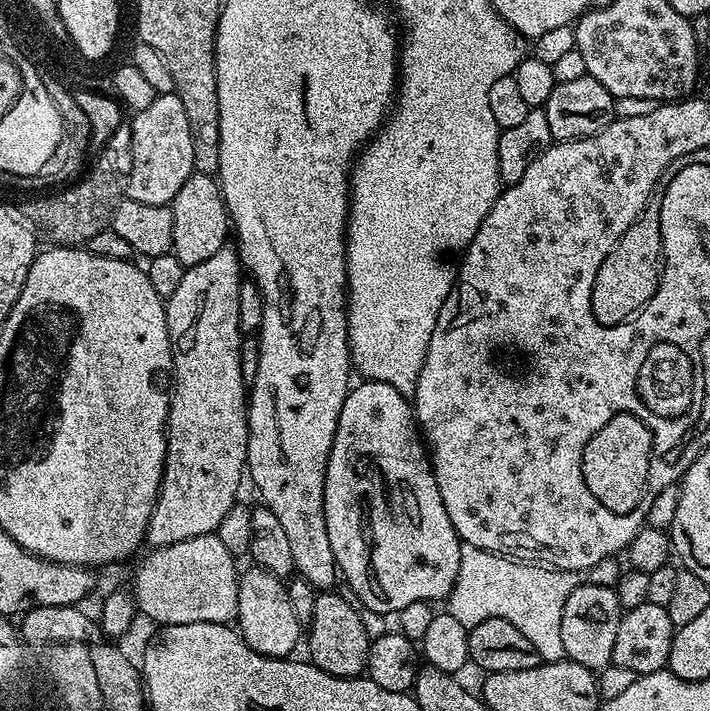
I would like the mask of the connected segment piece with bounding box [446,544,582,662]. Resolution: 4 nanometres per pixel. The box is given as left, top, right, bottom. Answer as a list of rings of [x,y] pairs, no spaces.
[[[464,544],[458,578],[448,595],[446,610],[469,629],[486,622],[486,618],[506,618],[534,642],[541,661],[563,660],[562,606],[566,606],[566,598],[581,583],[581,573],[561,572],[539,562],[525,562]]]

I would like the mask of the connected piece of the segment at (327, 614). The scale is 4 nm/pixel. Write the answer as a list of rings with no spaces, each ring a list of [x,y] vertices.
[[[324,590],[317,595],[313,618],[306,625],[306,644],[307,640],[307,659],[326,674],[356,678],[367,669],[370,639],[366,627],[362,626],[357,610],[340,596],[339,591]]]

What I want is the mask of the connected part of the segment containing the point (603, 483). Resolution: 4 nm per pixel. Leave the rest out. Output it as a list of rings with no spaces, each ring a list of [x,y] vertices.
[[[625,410],[610,418],[584,447],[583,480],[602,506],[620,515],[631,515],[647,491],[651,457],[651,427],[640,416],[630,415]]]

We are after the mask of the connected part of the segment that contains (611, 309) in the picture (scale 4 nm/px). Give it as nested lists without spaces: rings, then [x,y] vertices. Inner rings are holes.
[[[653,194],[630,230],[626,230],[626,234],[618,238],[614,250],[606,254],[606,262],[600,265],[593,284],[592,313],[598,323],[623,324],[633,319],[658,290],[664,250],[660,225],[660,212],[663,209],[663,195]]]

